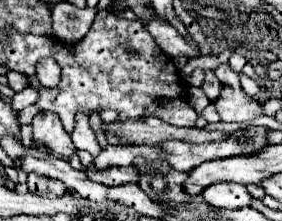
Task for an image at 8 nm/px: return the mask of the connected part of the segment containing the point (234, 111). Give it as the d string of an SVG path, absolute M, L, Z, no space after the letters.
M227 65L219 67L219 79L225 85L221 89L219 99L215 99L213 105L217 107L221 121L247 121L263 115L261 105L249 95L245 95L239 83L239 75L233 73Z

